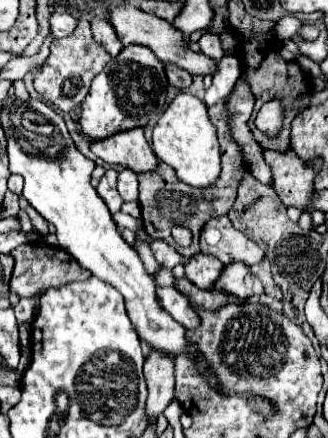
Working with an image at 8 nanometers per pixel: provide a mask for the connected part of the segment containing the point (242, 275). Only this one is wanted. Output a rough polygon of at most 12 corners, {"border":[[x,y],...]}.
{"border":[[241,262],[227,264],[217,290],[261,296],[259,278]]}

